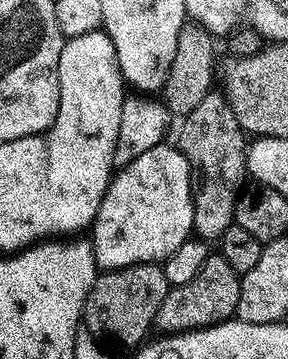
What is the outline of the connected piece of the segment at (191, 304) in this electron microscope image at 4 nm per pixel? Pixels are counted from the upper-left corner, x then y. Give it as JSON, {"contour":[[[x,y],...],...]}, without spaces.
{"contour":[[[209,253],[202,269],[198,269],[198,274],[186,281],[186,285],[169,287],[165,300],[158,309],[155,330],[164,335],[181,335],[183,331],[197,331],[224,323],[235,316],[239,292],[240,276],[234,269],[230,269],[226,257],[218,253]]]}

